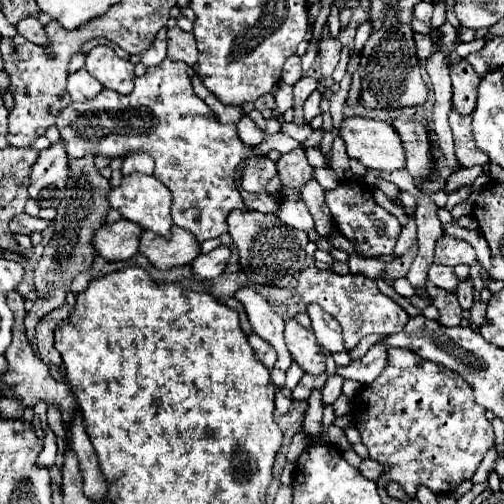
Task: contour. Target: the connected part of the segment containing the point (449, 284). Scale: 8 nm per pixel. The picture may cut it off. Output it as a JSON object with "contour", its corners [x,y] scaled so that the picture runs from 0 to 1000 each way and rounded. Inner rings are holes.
{"contour":[[[859,522],[851,530],[851,558],[859,558],[871,573],[879,573],[887,581],[903,581],[907,562],[911,562],[899,530],[879,530],[879,526],[867,526],[867,522]]]}

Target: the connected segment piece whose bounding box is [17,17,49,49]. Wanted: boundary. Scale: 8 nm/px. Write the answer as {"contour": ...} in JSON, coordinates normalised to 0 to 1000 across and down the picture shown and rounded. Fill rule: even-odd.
{"contour":[[[42,38],[42,46],[34,46],[34,62],[38,62],[38,69],[46,69],[54,81],[62,81],[62,85],[73,85],[73,89],[85,89],[89,97],[97,93],[97,81],[89,81],[85,77],[85,65],[89,65],[89,58],[85,58],[85,50],[77,46],[77,38]]]}

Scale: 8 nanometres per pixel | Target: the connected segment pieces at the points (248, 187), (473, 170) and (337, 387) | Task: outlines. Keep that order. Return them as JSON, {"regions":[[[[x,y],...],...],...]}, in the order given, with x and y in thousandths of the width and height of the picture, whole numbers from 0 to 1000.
{"regions":[[[[514,312],[514,315],[490,315],[482,319],[486,331],[478,339],[474,367],[482,379],[494,383],[522,383],[534,355],[546,347],[546,323],[534,312]]],[[[931,331],[931,335],[915,335],[907,343],[899,343],[887,359],[887,371],[883,379],[899,383],[899,379],[911,379],[915,371],[923,367],[938,367],[938,359],[958,343],[958,331]]],[[[661,744],[661,748],[649,752],[645,768],[637,772],[637,800],[641,800],[641,808],[661,800],[677,784],[677,764],[681,764],[681,748],[673,748],[673,744]]]]}

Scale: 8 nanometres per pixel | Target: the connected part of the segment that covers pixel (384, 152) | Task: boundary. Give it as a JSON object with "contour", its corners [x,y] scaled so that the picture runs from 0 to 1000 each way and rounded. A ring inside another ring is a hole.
{"contour":[[[688,232],[681,236],[673,264],[677,276],[685,280],[688,308],[696,315],[716,319],[724,331],[752,335],[752,339],[788,339],[804,331],[804,300],[796,292],[796,276],[772,244],[752,236],[732,236],[732,232]]]}

